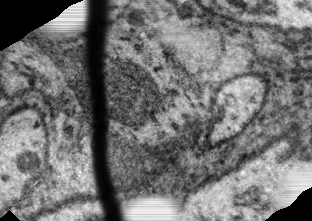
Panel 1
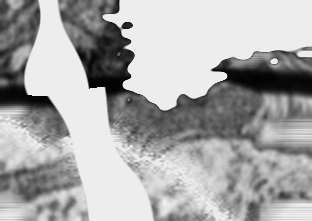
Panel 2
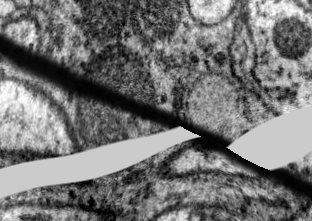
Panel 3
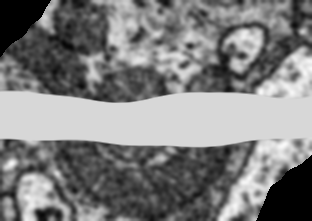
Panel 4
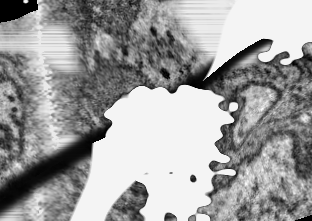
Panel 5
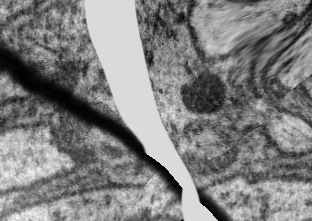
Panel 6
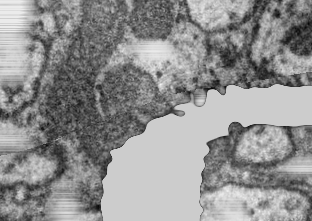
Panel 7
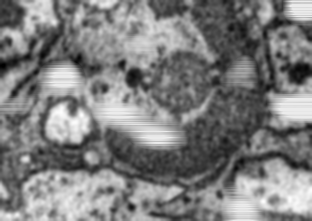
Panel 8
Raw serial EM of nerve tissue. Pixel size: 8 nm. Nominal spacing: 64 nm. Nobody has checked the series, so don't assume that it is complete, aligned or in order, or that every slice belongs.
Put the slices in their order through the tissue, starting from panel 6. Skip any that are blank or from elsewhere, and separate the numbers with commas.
6, 2, 8, 7, 4, 5, 1, 3

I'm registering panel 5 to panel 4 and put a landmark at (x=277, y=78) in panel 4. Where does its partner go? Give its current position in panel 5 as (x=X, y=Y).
(x=257, y=151)

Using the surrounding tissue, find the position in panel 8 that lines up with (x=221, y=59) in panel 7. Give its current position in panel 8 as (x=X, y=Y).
(x=94, y=36)

